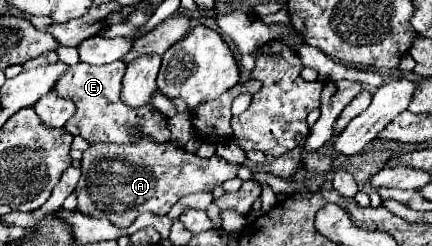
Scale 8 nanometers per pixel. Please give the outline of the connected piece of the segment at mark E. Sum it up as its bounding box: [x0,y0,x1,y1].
[53,60,171,144]

